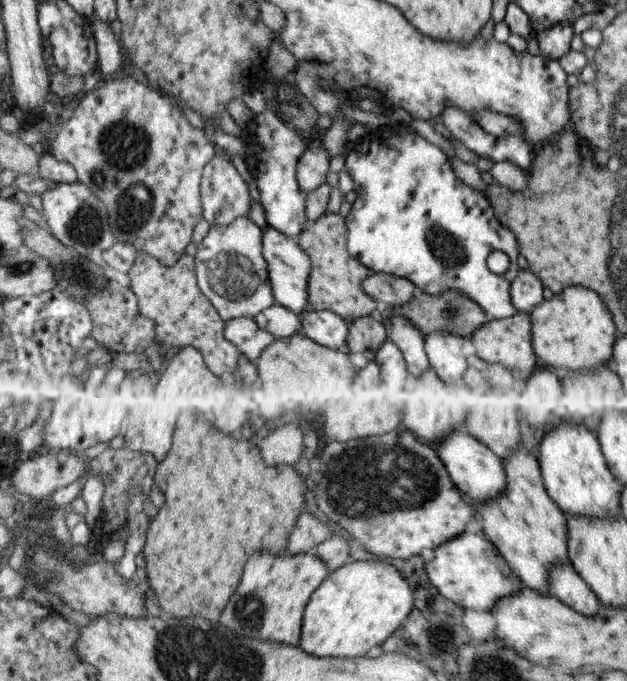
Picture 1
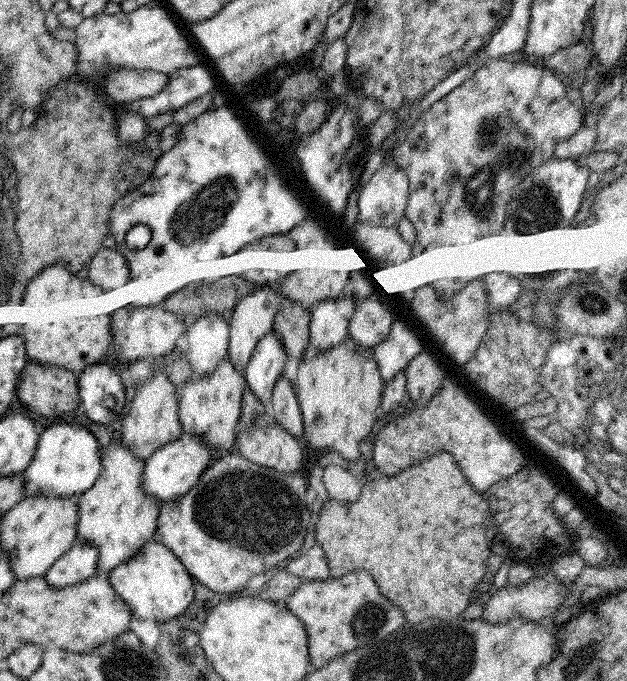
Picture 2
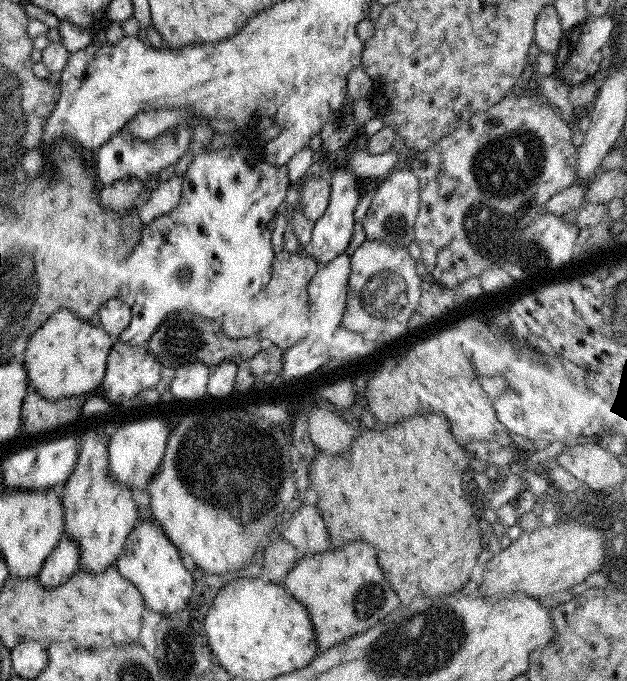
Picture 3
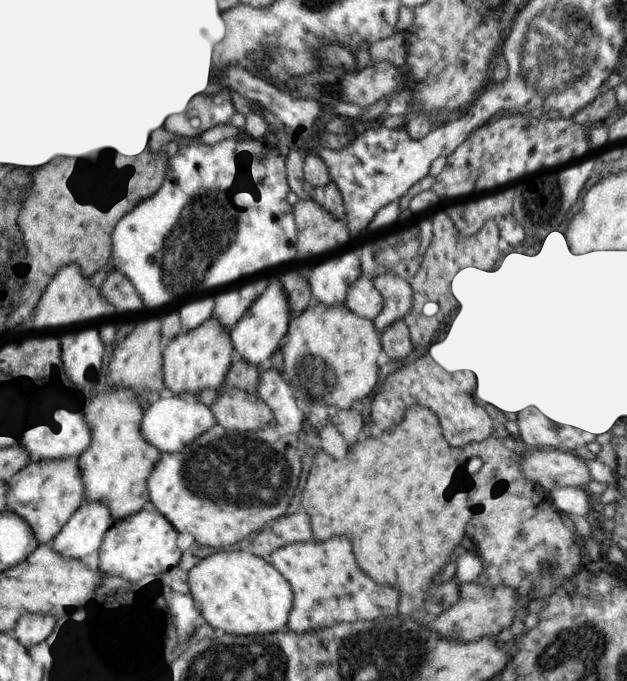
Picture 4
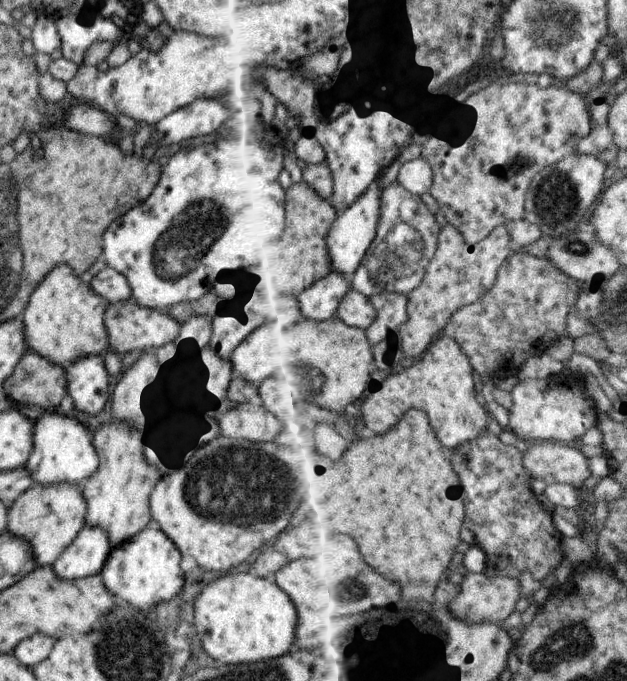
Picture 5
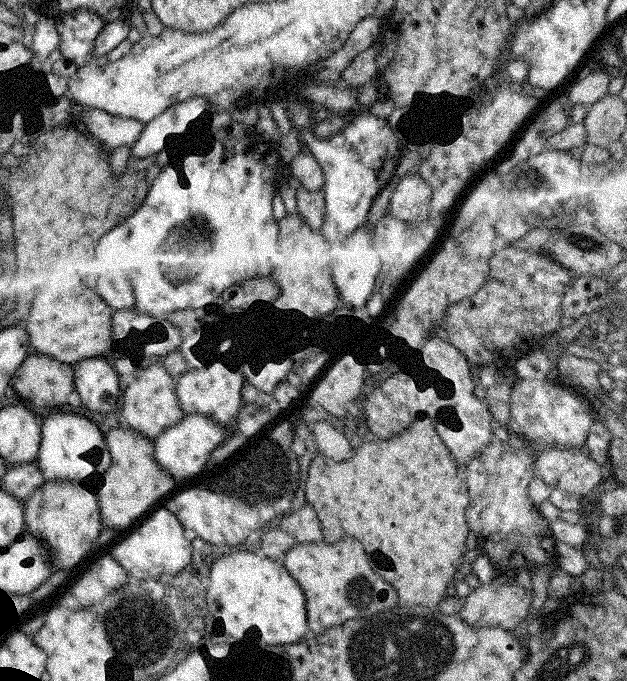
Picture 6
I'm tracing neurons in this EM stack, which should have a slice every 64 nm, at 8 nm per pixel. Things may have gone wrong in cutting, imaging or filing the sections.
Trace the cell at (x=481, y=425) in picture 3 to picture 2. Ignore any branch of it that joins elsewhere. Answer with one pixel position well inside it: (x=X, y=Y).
(x=463, y=419)

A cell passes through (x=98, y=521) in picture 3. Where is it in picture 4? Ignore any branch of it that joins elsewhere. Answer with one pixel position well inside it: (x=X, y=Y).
(x=115, y=470)

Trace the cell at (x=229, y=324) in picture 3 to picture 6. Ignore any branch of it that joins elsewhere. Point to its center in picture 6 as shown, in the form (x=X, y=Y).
(x=256, y=294)

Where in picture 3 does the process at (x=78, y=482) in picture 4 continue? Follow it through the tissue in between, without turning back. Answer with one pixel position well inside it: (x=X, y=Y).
(x=25, y=527)

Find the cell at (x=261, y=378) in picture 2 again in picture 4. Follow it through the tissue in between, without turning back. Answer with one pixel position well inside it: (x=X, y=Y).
(x=257, y=335)

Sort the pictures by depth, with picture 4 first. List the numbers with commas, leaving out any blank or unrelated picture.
4, 5, 6, 2, 1, 3

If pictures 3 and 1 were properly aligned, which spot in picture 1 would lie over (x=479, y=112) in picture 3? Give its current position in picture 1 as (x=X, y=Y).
(x=158, y=95)

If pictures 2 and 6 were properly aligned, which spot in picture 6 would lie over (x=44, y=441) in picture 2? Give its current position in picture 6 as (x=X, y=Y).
(x=42, y=436)

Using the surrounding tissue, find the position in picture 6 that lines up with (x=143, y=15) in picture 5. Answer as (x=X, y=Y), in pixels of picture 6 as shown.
(x=141, y=9)

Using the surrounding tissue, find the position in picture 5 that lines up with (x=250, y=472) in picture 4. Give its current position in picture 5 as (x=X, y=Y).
(x=255, y=482)

